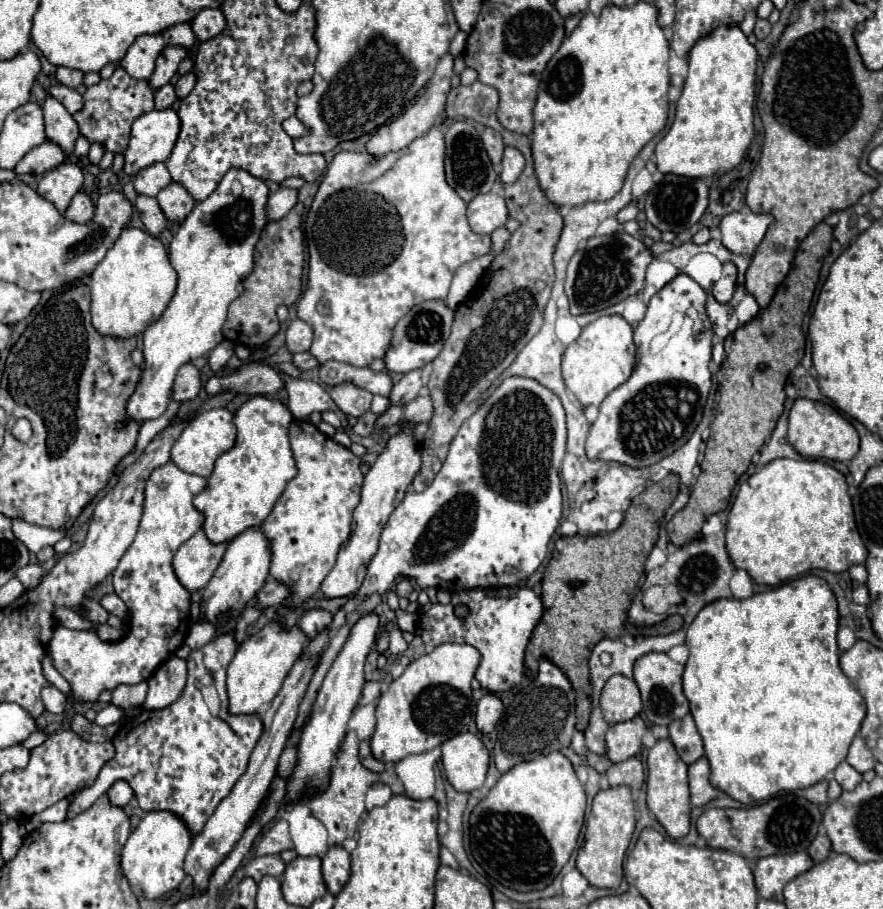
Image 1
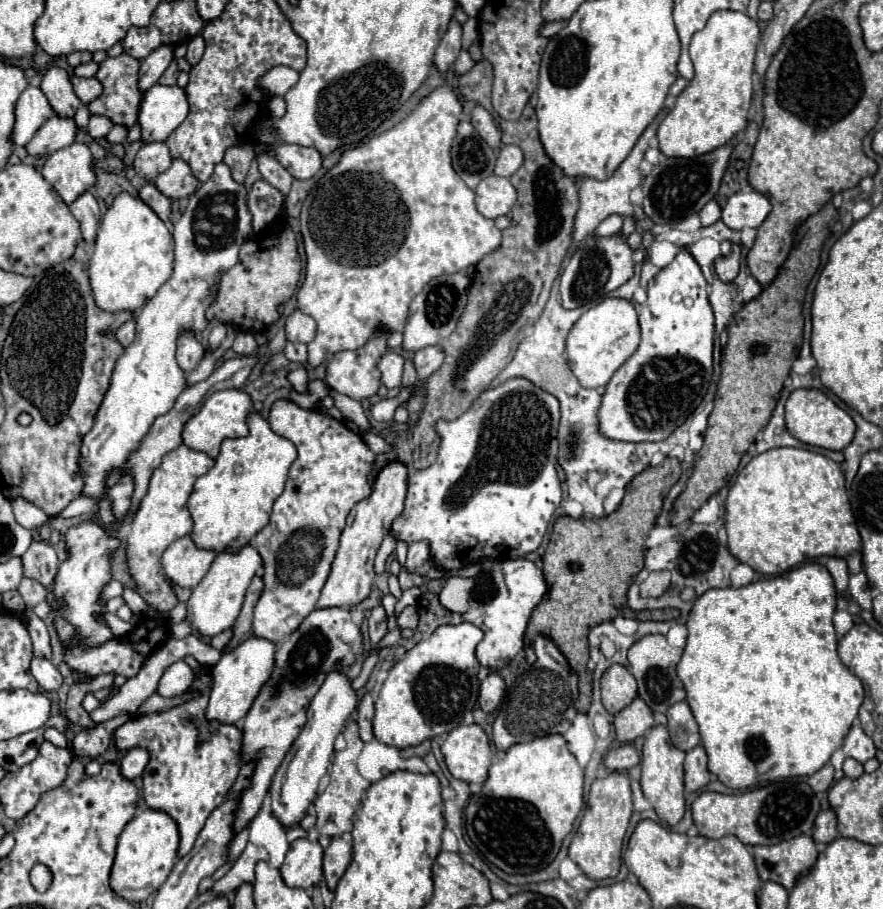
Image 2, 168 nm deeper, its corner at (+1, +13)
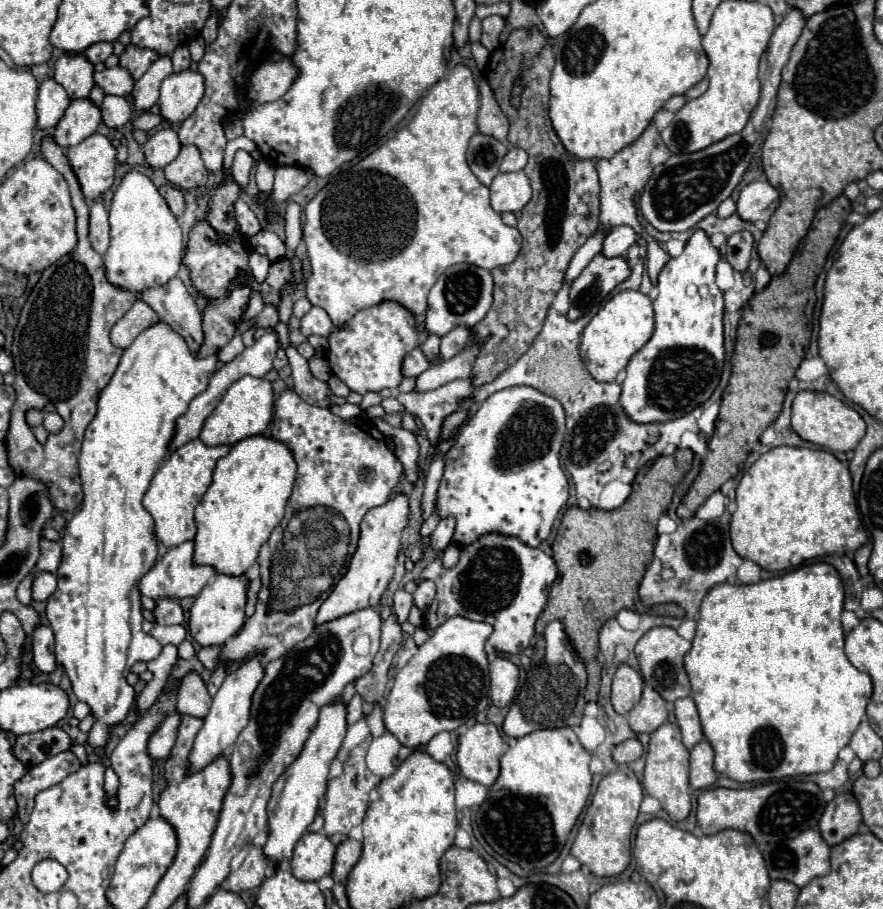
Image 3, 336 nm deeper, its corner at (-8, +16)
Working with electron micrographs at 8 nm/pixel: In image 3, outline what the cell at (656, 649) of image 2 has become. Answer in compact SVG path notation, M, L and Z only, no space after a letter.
M658 626L650 628L636 644L634 654L638 658L640 670L644 674L644 682L652 686L666 702L674 702L678 698L686 698L690 694L690 682L682 664L684 654L690 650L690 642L684 640L674 628L670 626Z

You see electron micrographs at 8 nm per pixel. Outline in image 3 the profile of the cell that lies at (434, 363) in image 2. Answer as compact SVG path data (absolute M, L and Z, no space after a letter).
M454 328L452 332L448 332L444 338L442 338L442 344L440 344L440 358L444 360L450 360L452 356L456 356L460 350L464 350L468 346L472 338L472 330L470 328Z

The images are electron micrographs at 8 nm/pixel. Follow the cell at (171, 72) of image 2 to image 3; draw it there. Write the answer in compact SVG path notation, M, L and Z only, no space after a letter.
M186 46L176 48L176 50L172 52L170 60L172 60L172 64L174 64L174 72L182 72L182 70L190 68L190 64L192 64L192 60L190 60L190 52L188 52Z

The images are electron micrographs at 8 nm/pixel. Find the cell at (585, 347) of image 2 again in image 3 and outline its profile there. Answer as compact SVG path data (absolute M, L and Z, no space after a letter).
M624 290L612 296L602 308L596 304L586 314L592 314L592 318L590 318L590 324L582 332L580 356L594 380L612 382L616 374L626 368L630 358L650 340L654 332L652 300L640 290Z

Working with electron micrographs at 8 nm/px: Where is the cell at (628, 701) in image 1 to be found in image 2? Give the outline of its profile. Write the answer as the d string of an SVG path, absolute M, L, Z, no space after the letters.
M611 665L601 677L601 699L605 709L615 715L637 697L637 681L623 665Z

